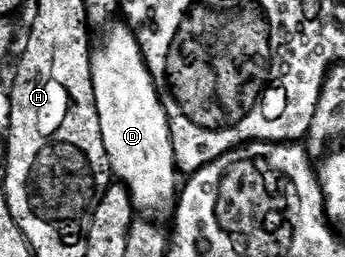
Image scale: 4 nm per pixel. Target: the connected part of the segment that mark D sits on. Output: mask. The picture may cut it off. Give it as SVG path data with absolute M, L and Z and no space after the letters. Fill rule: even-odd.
M116 24L105 34L108 35L105 36L104 43L101 46L99 43L92 52L92 83L102 128L102 140L106 144L106 156L112 165L113 175L128 187L132 204L137 211L160 216L156 214L164 214L167 210L169 213L178 201L178 167L168 117L132 29L127 24Z

